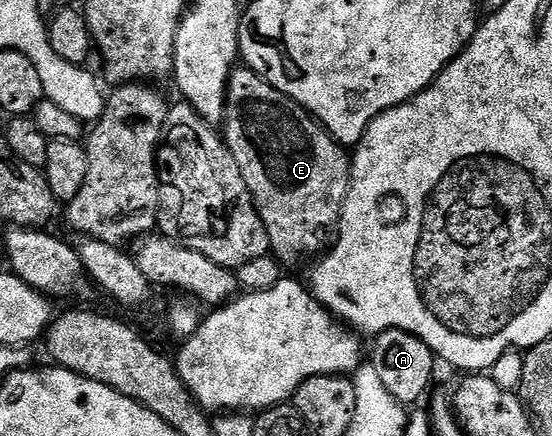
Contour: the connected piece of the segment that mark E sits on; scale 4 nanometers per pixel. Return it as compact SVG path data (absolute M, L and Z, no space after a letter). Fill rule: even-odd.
M245 67L235 68L228 79L226 112L222 115L220 129L236 159L236 167L240 167L240 175L244 175L244 183L248 183L256 211L268 231L273 256L290 265L309 253L321 254L328 245L326 229L333 230L342 215L342 204L350 186L351 154L308 110L295 105L292 98L276 91L276 87Z

